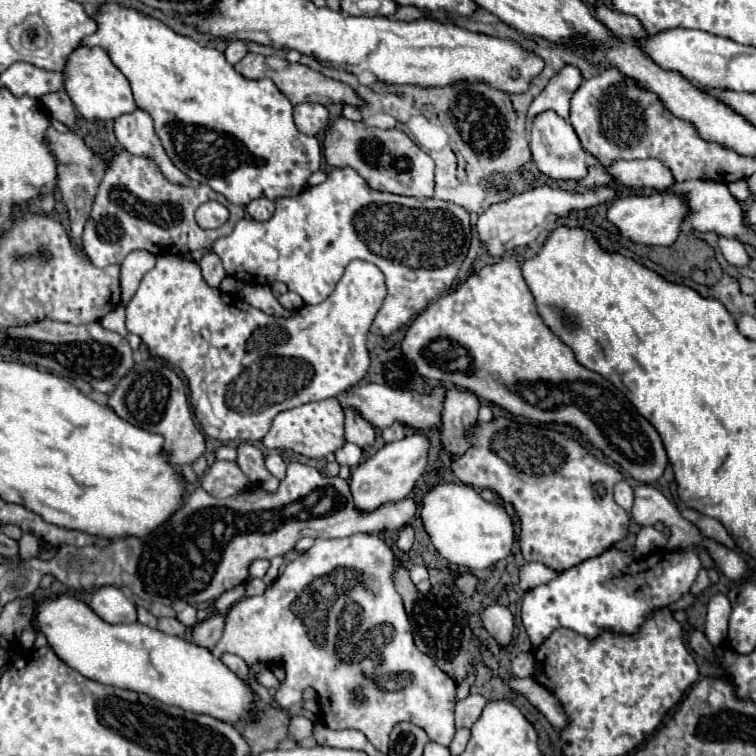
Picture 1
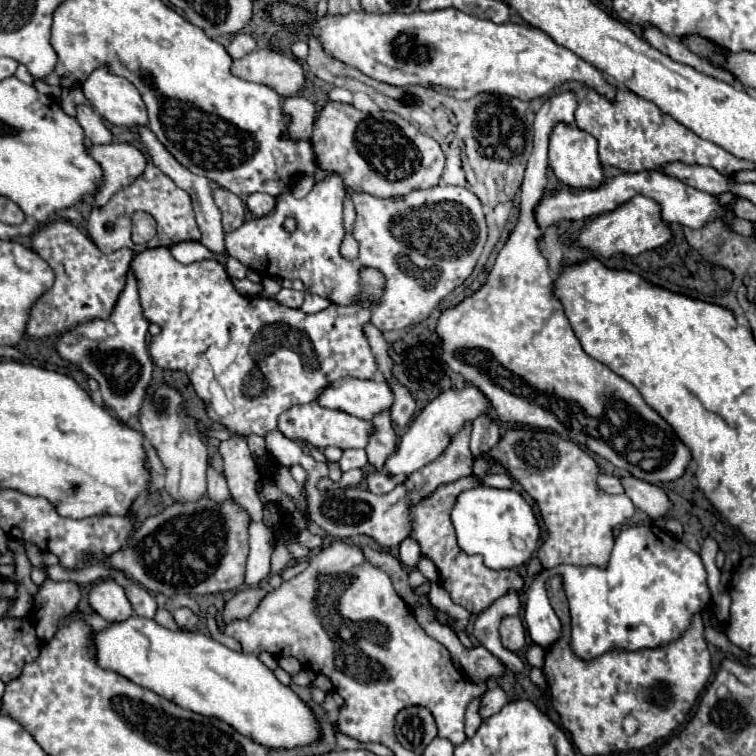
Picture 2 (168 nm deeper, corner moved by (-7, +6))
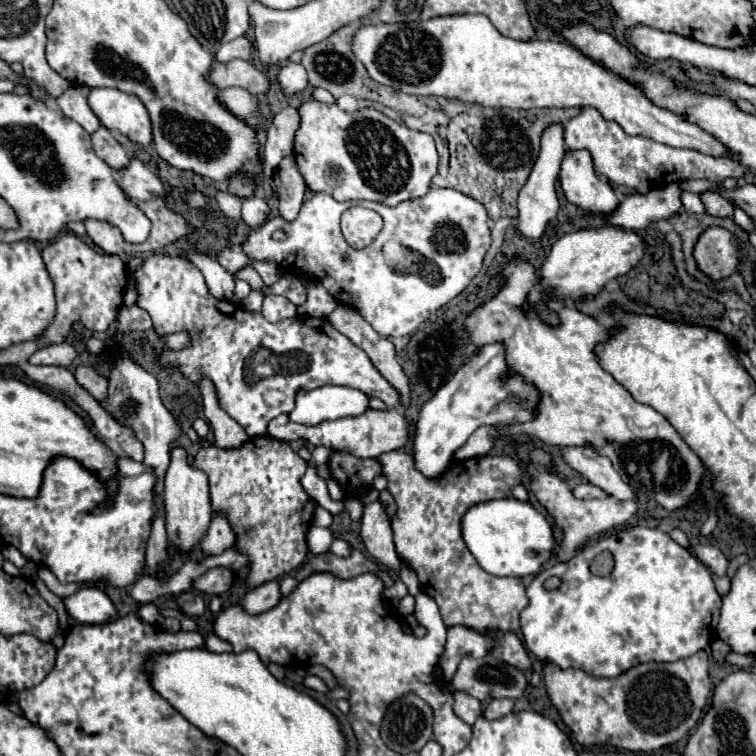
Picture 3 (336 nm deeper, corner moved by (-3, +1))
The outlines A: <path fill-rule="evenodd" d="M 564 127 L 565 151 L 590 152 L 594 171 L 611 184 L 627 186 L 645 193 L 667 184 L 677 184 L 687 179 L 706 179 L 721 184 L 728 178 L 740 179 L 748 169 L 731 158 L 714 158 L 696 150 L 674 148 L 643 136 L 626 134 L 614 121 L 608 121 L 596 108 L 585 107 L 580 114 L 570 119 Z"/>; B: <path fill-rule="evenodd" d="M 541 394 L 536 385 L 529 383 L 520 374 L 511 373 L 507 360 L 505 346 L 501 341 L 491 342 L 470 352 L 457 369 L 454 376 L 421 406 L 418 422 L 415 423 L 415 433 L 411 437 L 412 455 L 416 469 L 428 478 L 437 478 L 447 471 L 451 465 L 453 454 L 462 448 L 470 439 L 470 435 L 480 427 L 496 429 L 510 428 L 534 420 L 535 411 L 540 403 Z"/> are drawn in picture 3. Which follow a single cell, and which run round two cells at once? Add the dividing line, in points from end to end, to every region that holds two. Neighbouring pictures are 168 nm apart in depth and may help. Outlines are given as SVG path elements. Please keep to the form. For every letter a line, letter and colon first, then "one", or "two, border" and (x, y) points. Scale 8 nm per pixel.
A: one
B: one

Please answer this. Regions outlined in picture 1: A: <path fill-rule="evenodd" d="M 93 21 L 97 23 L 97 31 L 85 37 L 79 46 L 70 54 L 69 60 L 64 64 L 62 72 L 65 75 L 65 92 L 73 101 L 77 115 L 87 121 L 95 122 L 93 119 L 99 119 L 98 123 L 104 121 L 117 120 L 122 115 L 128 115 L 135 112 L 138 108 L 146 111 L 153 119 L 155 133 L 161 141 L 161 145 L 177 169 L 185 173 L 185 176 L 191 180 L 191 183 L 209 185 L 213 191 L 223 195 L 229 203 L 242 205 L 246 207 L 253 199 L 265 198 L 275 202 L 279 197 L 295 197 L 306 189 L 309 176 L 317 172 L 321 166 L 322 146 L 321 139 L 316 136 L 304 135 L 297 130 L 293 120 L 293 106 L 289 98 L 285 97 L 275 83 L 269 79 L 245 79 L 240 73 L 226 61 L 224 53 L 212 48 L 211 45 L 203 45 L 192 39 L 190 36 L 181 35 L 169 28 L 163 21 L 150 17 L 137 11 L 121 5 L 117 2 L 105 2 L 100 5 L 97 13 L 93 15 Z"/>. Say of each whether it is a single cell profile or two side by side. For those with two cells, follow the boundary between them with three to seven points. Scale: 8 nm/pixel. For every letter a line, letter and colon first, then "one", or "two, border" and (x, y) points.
A: two, border (79, 46), (100, 47), (106, 53), (112, 63), (127, 79), (137, 108)

